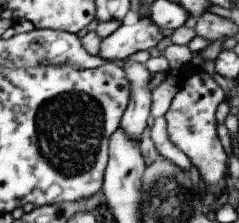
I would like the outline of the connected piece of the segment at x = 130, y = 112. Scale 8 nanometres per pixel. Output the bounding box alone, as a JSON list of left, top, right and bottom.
[118,61,151,141]

